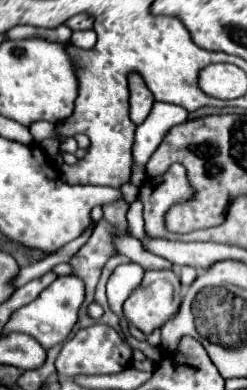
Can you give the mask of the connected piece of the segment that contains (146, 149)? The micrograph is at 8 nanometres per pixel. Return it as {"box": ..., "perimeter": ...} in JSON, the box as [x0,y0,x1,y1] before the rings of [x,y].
{"box":[132,101,188,187],"perimeter":[[[154,101],[150,115],[136,127],[134,135],[134,169],[132,169],[132,185],[140,187],[146,179],[146,163],[150,155],[156,151],[160,141],[164,139],[166,131],[178,123],[184,123],[188,119],[188,111],[184,107],[178,107],[174,103],[162,103]]]}

